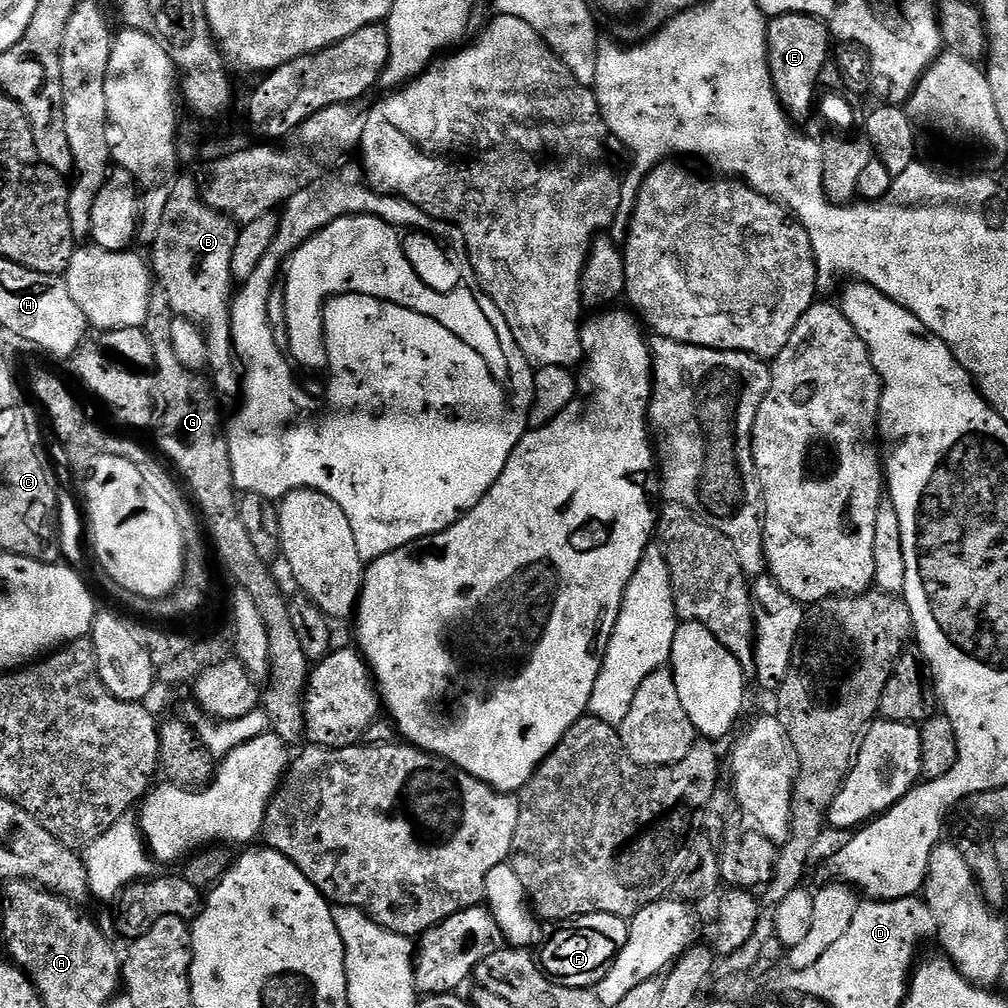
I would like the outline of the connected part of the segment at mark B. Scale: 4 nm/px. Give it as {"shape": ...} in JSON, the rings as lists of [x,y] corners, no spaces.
{"shape":[[[182,176],[175,181],[177,184],[173,186],[172,193],[169,194],[168,201],[164,204],[164,212],[159,213],[160,225],[156,228],[156,237],[150,241],[150,248],[152,248],[150,271],[155,283],[166,294],[173,314],[179,319],[194,322],[203,329],[208,355],[207,371],[212,372],[210,380],[217,393],[221,397],[232,396],[235,392],[237,395],[242,388],[242,368],[238,363],[232,337],[231,302],[234,295],[232,259],[234,258],[234,246],[238,242],[238,225],[229,216],[215,212],[212,207],[204,203],[197,181],[195,184],[190,177]]]}

